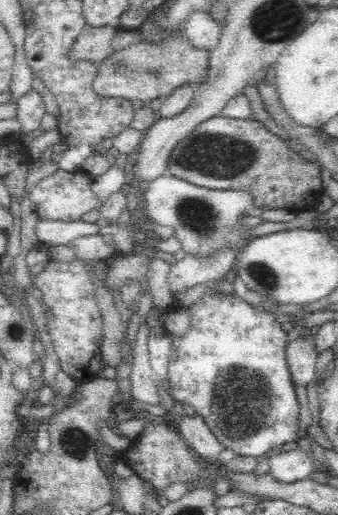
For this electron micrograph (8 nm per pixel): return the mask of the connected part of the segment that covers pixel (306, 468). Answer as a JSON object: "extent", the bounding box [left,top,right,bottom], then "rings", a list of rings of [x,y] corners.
{"extent":[269,447,316,484],"rings":[[[298,447],[296,450],[271,455],[269,473],[278,482],[293,484],[310,478],[311,472],[316,471],[316,461],[313,454]]]}

